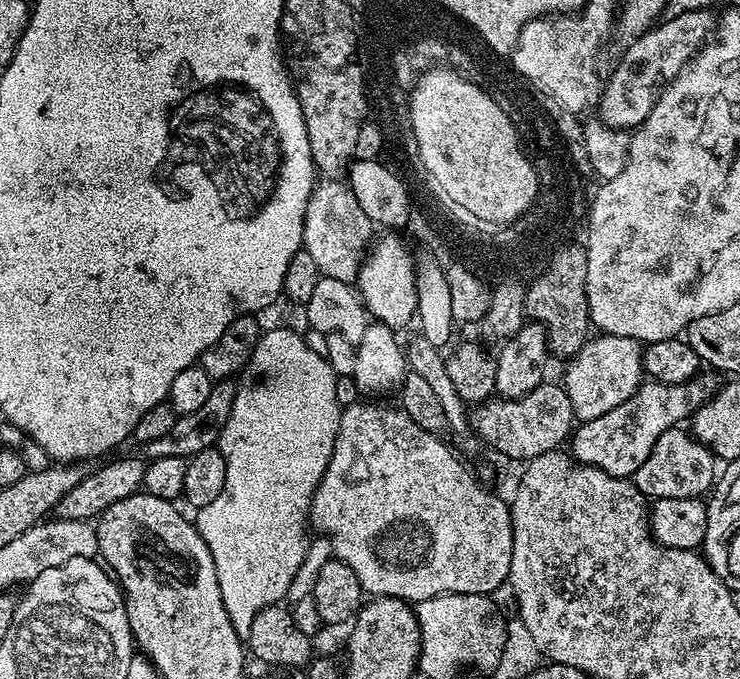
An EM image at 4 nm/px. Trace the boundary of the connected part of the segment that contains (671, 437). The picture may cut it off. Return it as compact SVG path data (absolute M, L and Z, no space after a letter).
M677 426L663 432L658 442L654 442L650 458L646 458L642 466L638 466L634 483L637 492L641 492L645 498L657 501L666 498L703 497L715 485L717 479L718 460L711 449L697 440L687 427Z

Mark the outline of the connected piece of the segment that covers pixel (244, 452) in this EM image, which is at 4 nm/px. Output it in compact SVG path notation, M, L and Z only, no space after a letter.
M272 328L269 332L267 329L261 335L250 362L245 366L242 375L239 377L234 406L230 410L230 418L226 418L226 426L222 430L218 441L218 449L226 462L225 486L223 486L222 492L218 494L218 498L210 502L209 505L198 509L195 513L196 516L194 516L194 523L197 532L206 542L206 546L214 558L214 566L218 574L224 605L230 614L230 622L236 628L236 633L242 638L247 637L250 622L254 622L258 612L261 612L267 604L281 603L287 597L290 582L294 580L294 573L298 570L298 566L302 566L302 558L306 558L306 550L310 539L308 508L312 505L312 496L316 492L316 487L320 485L320 480L324 477L324 471L332 457L336 435L340 429L342 409L338 398L334 398L336 378L337 374L333 372L325 357L316 354L304 341L303 335L299 331L296 333L292 328Z

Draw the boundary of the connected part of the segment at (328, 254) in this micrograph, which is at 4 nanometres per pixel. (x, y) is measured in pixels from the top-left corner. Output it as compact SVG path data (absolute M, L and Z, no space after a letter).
M324 178L313 187L312 197L306 202L302 249L314 258L321 276L338 278L347 284L355 283L374 238L372 231L372 221L343 179Z

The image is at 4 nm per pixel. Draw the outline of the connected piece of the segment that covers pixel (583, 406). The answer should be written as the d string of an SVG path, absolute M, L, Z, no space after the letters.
M597 335L584 341L575 356L567 361L562 386L570 398L573 417L583 422L602 418L614 406L622 406L630 394L634 394L645 383L644 348L641 341L629 336Z

